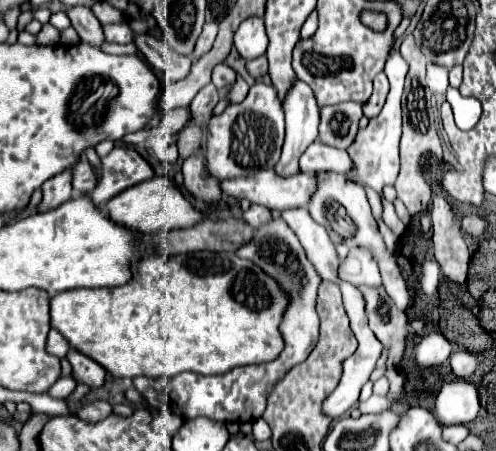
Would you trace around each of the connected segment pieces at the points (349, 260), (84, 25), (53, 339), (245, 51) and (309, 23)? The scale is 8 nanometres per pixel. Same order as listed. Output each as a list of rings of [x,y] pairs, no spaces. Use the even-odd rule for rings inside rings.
[[[354,248],[346,256],[346,260],[340,262],[340,278],[352,282],[352,284],[364,284],[364,286],[378,286],[380,284],[380,272],[370,256],[368,250]]]
[[[72,6],[66,10],[74,30],[78,32],[82,42],[88,42],[92,46],[98,46],[104,42],[104,34],[102,34],[102,26],[98,22],[98,18],[92,14],[90,8],[86,6]]]
[[[50,330],[50,334],[48,334],[48,342],[46,342],[46,350],[48,350],[50,354],[62,358],[62,356],[66,356],[66,352],[70,350],[70,346],[66,344],[66,340],[62,340],[62,334],[60,334],[60,332]]]
[[[258,16],[246,18],[234,34],[234,46],[244,60],[254,60],[258,56],[264,56],[268,38],[264,32],[262,18],[258,18]]]
[[[310,12],[310,16],[302,26],[302,38],[310,38],[316,32],[316,28],[318,28],[318,12]]]

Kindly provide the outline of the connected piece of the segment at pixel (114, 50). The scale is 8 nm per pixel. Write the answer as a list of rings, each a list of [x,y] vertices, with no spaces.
[[[105,41],[101,45],[100,49],[103,52],[110,53],[110,54],[116,54],[116,55],[137,54],[137,48],[133,42],[126,44],[126,45],[119,45],[119,44],[114,44],[114,43],[108,43]]]

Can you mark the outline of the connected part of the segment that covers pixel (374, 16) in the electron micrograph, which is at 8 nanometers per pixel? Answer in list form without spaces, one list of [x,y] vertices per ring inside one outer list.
[[[366,10],[362,14],[362,22],[372,30],[385,30],[387,26],[386,16],[383,13]]]

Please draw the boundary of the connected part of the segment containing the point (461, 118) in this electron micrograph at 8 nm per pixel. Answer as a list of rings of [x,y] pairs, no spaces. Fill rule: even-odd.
[[[448,88],[446,100],[450,102],[460,130],[470,130],[480,118],[480,102],[476,98],[464,98],[456,88]]]

